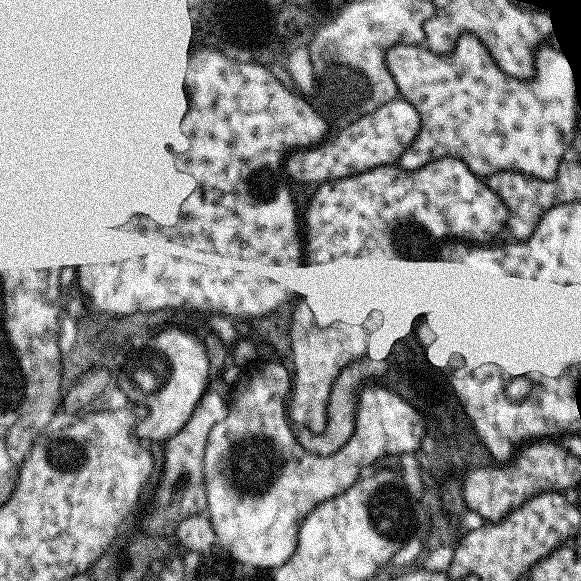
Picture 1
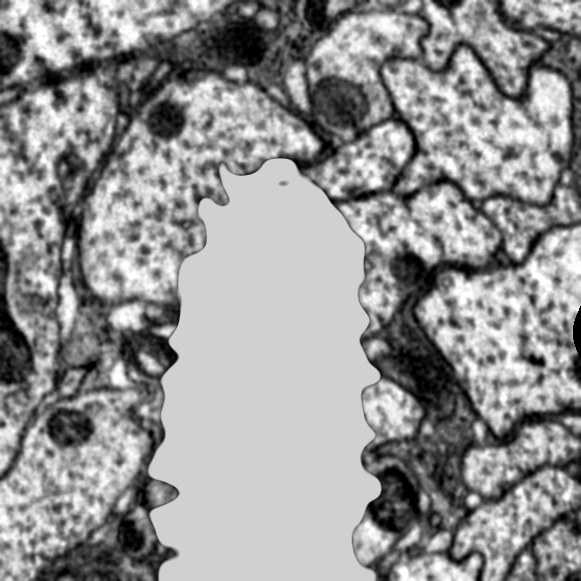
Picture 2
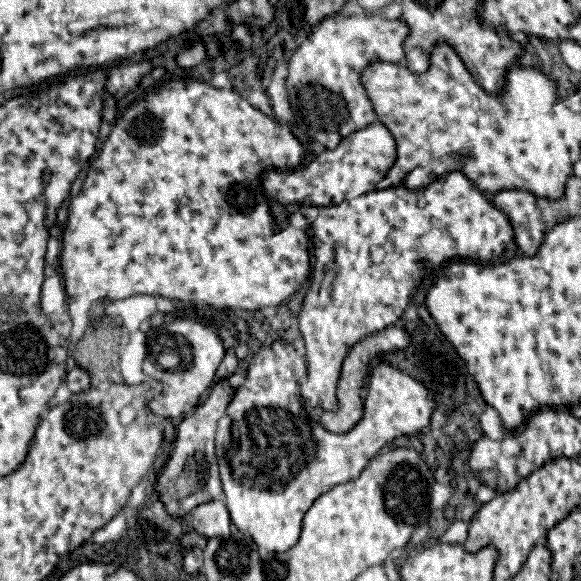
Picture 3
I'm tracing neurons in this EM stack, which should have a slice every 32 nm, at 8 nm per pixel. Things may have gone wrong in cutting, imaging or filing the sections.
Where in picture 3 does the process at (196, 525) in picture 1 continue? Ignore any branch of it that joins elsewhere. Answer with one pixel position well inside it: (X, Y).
(212, 521)

